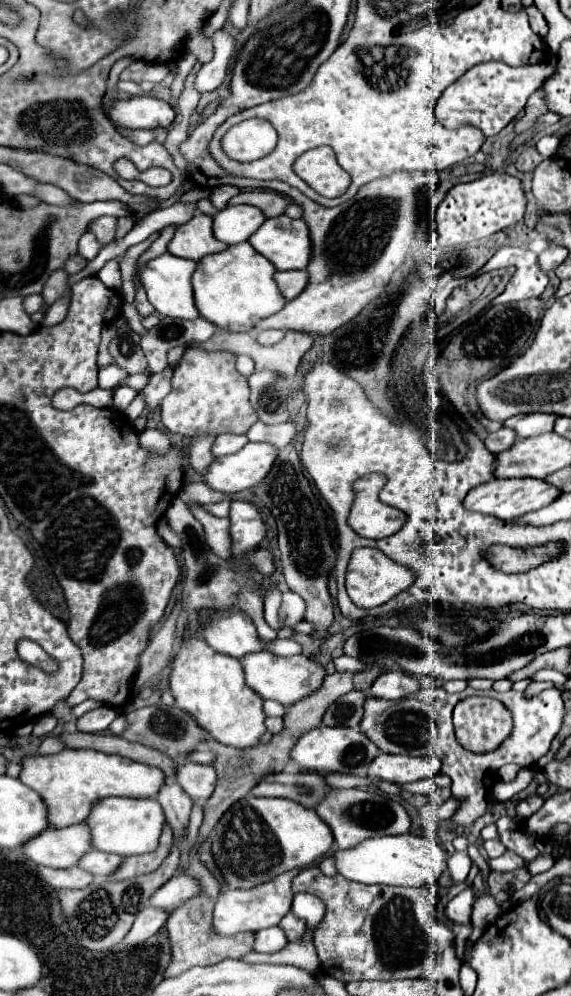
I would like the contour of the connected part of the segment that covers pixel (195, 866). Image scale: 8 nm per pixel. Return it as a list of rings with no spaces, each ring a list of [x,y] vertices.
[[[190,859],[190,867],[184,871],[188,875],[194,875],[202,883],[202,895],[186,901],[182,907],[178,907],[174,913],[170,913],[166,921],[168,937],[170,937],[170,947],[172,947],[172,959],[166,967],[166,977],[176,977],[196,965],[214,965],[224,959],[240,959],[246,953],[252,951],[254,945],[254,933],[238,933],[234,937],[220,937],[212,929],[212,909],[220,891],[218,879],[196,859]]]

